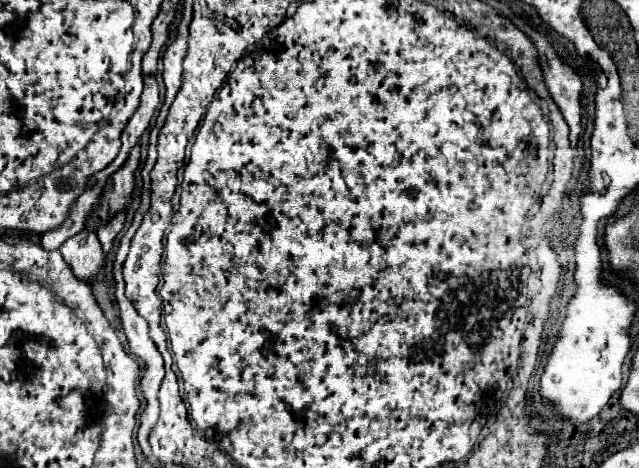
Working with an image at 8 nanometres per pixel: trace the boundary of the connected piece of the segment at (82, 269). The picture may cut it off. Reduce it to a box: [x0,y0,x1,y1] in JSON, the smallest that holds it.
[61,232,103,284]

